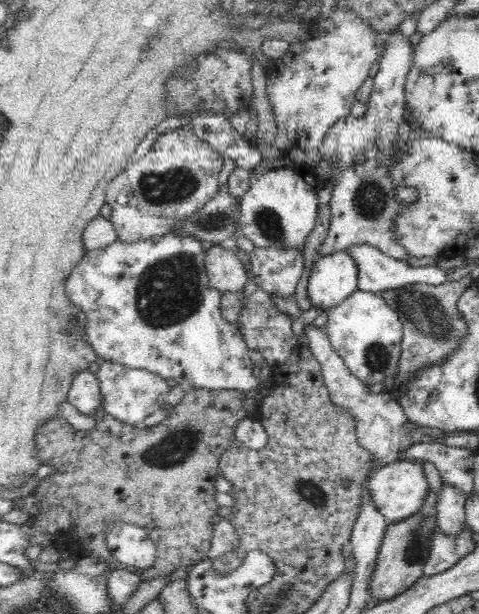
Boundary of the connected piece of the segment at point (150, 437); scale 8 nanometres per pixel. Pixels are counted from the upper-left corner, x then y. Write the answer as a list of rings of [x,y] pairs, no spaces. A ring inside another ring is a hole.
[[[187,387],[184,398],[178,405],[175,405],[170,409],[167,418],[160,424],[151,427],[146,427],[144,425],[132,427],[120,423],[115,417],[109,416],[102,406],[99,407],[94,414],[97,424],[95,424],[93,430],[75,430],[63,416],[47,419],[47,422],[45,422],[45,424],[37,430],[37,434],[35,434],[36,455],[40,458],[41,465],[50,464],[50,466],[54,466],[56,471],[49,476],[46,476],[40,482],[40,485],[36,488],[36,491],[33,492],[33,495],[36,498],[37,508],[39,508],[38,514],[43,514],[47,512],[49,508],[59,505],[65,510],[68,510],[68,513],[70,514],[68,528],[66,530],[60,528],[56,529],[56,532],[59,535],[59,543],[55,544],[55,546],[67,544],[67,546],[70,546],[68,551],[70,552],[71,557],[89,556],[89,554],[92,554],[97,558],[102,558],[113,567],[115,558],[113,559],[110,550],[105,544],[105,530],[107,530],[107,526],[111,526],[111,524],[115,524],[115,522],[128,522],[129,524],[144,528],[157,547],[157,558],[155,564],[153,564],[154,566],[151,569],[139,571],[139,577],[141,577],[143,581],[170,576],[175,570],[192,566],[197,561],[207,557],[210,550],[210,540],[212,539],[214,526],[222,519],[222,516],[219,515],[218,511],[220,506],[214,499],[214,494],[217,492],[215,490],[214,482],[220,474],[219,461],[223,452],[225,452],[232,444],[235,444],[235,428],[237,428],[237,424],[239,424],[241,420],[251,416],[251,414],[243,408],[244,395],[245,391],[240,390],[209,390],[197,387]],[[109,430],[113,430],[113,436],[109,438],[109,452],[107,452],[107,434],[109,434]],[[93,444],[95,444],[93,456],[95,456],[95,462],[97,462],[97,470],[93,470],[93,478],[97,478],[97,482],[93,482],[93,478],[91,478],[91,446],[93,446]]]

